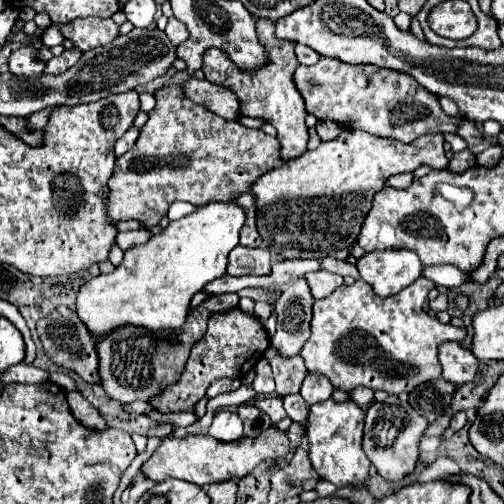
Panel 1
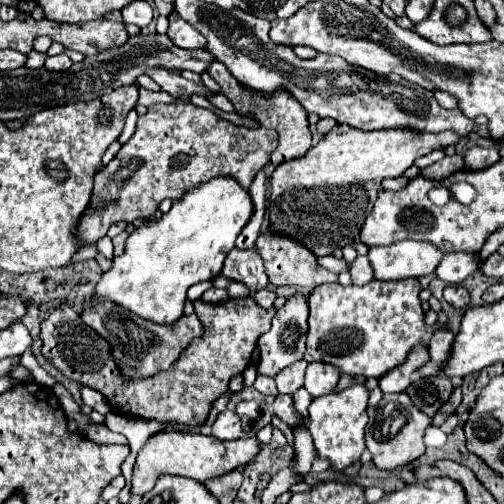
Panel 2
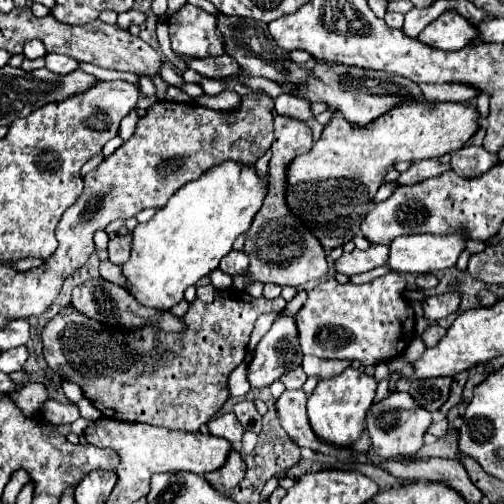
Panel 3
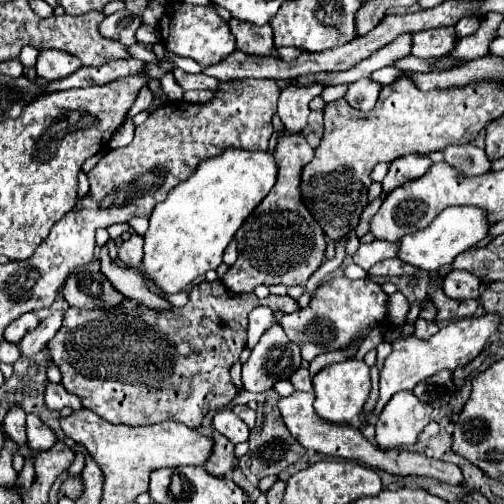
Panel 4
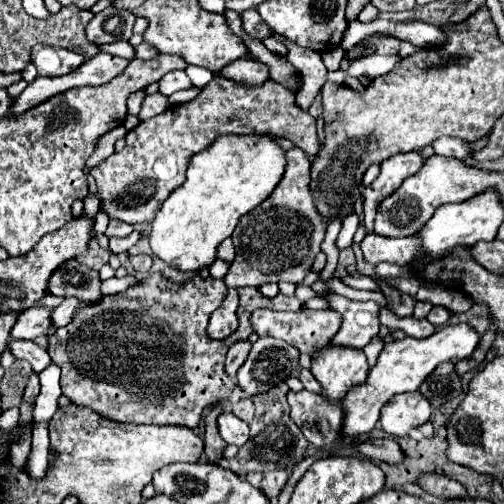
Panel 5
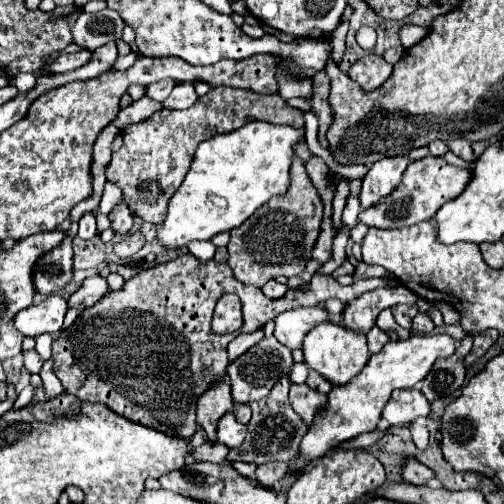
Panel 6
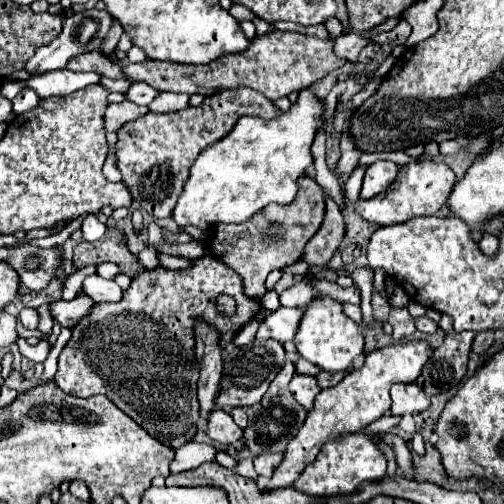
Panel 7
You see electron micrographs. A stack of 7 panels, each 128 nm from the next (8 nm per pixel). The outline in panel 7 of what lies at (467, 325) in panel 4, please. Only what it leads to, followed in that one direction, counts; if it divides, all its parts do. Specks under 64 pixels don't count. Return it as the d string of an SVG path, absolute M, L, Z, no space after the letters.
M412 340L412 342L396 342L390 346L384 346L380 350L374 350L366 356L366 362L362 368L348 372L342 382L338 382L334 388L322 390L316 400L314 408L308 412L306 422L302 424L296 438L288 442L286 454L282 464L276 468L274 476L266 484L266 488L284 488L292 486L292 482L304 472L308 464L312 464L322 450L322 446L330 440L342 438L344 434L354 434L364 430L368 424L376 422L390 410L390 386L394 382L414 382L422 368L426 366L428 358L432 356L432 346L426 340Z

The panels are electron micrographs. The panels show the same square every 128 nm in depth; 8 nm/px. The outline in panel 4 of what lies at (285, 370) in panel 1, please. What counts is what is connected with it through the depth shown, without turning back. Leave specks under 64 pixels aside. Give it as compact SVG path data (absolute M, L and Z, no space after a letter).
M306 368L296 370L296 374L290 378L290 382L292 382L294 390L306 390L306 392L312 390L312 378L310 378L310 374L308 374Z

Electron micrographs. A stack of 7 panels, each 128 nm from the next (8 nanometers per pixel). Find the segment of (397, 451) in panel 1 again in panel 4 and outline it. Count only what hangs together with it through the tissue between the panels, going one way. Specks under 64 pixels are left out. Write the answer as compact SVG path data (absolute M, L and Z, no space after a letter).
M398 392L392 396L392 400L384 406L384 410L376 416L376 442L380 448L390 450L390 448L406 448L416 444L418 434L428 426L432 414L432 406L422 404L412 392Z

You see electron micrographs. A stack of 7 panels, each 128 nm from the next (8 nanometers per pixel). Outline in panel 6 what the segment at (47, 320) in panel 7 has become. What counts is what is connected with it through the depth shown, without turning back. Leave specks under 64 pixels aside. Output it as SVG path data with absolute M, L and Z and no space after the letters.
M44 334L40 340L36 340L36 352L42 356L42 360L50 360L50 350L52 350L52 336Z

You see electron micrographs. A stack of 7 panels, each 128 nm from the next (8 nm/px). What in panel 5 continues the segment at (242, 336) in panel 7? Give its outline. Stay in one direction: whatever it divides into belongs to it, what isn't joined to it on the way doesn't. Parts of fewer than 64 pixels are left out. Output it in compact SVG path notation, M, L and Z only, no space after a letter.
M242 340L242 342L236 342L236 344L228 350L228 354L226 354L226 374L228 374L230 378L236 378L236 372L238 372L238 368L244 364L244 360L246 360L250 348L252 348L252 344L250 344L248 340Z

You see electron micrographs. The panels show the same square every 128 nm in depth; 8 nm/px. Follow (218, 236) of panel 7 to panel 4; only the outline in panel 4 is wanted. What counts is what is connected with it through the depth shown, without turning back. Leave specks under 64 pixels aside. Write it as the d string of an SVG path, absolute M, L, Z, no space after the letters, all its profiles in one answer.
M280 130L274 160L278 166L278 180L270 194L256 206L256 212L240 226L236 234L238 260L222 276L228 290L238 294L252 292L258 284L284 284L304 286L308 278L324 264L326 238L320 232L320 224L312 220L310 212L300 204L300 170L314 158L314 150L306 140L304 132Z

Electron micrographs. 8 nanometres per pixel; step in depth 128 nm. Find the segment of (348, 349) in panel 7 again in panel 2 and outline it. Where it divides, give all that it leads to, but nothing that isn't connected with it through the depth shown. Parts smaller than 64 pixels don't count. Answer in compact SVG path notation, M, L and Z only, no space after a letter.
M364 384L350 386L342 392L332 392L320 398L314 398L310 404L310 420L308 432L314 438L314 448L318 458L326 458L336 472L344 472L348 466L360 462L364 454L364 428L368 424L368 390Z

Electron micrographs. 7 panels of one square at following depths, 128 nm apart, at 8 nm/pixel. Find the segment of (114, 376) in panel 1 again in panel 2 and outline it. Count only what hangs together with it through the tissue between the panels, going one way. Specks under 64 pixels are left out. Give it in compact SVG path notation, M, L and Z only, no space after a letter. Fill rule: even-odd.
M210 288L208 292L204 292L204 302L206 304L218 304L218 302L224 302L228 300L228 292L226 290L220 290L220 288ZM88 298L82 302L84 304L84 314L82 320L96 330L112 350L112 358L122 374L124 380L144 380L150 378L162 370L168 370L188 348L188 344L202 336L204 328L202 322L198 320L196 314L192 316L182 316L176 324L170 326L160 326L152 324L148 320L140 320L138 316L132 316L132 312L124 312L124 308L116 308L116 304L100 304L100 308L88 308Z

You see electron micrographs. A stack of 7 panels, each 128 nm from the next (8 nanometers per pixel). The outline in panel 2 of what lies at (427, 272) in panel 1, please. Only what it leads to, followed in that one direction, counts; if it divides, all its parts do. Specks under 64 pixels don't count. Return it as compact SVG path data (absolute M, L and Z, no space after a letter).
M446 254L444 260L438 264L434 274L444 280L446 284L462 284L466 278L470 278L478 270L478 254Z

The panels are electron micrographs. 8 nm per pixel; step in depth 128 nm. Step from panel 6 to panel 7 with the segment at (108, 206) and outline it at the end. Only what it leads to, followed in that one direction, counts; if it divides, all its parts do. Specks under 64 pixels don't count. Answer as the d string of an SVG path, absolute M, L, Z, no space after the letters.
M110 152L108 158L106 158L106 162L104 162L104 176L106 176L108 182L120 182L120 180L122 180L122 176L120 176L120 172L118 172L118 168L116 168L114 152Z

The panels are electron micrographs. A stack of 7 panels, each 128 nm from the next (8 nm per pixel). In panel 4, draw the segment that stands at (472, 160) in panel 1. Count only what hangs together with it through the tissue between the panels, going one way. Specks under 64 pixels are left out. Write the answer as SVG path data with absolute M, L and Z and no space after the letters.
M402 156L400 160L394 160L390 164L386 178L382 180L382 192L388 194L394 188L398 188L410 180L424 176L430 166L432 166L432 162L428 156Z

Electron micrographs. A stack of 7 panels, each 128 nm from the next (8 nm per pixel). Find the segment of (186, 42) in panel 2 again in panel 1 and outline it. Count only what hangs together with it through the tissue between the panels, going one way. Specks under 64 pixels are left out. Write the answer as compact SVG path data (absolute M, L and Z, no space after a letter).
M174 16L168 20L168 26L166 26L164 32L168 34L168 38L170 38L170 42L172 42L174 46L180 46L180 44L188 38L188 30L186 30L186 26L184 26L178 18L174 18Z

